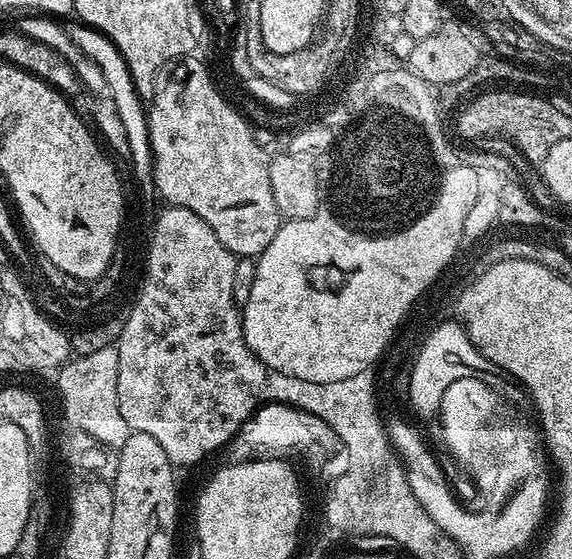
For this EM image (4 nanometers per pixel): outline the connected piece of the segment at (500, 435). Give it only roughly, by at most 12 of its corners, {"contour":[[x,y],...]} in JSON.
{"contour":[[455,376],[442,441],[504,502],[538,473],[541,430],[479,376]]}

